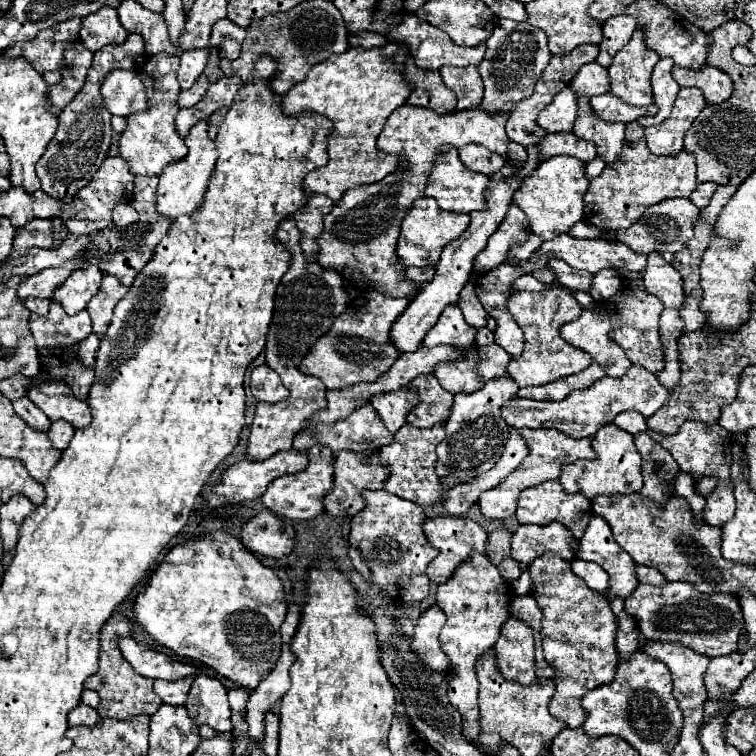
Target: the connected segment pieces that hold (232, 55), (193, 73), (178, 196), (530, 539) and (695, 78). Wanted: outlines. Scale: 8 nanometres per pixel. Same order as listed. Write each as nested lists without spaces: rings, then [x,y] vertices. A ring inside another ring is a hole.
[[[223,38],[223,42],[217,46],[217,50],[219,50],[219,56],[221,56],[221,58],[235,60],[235,58],[239,58],[241,44],[239,44],[239,42],[233,42],[231,38]]]
[[[207,48],[181,52],[181,64],[177,70],[177,80],[179,80],[179,86],[183,90],[191,88],[193,82],[201,76],[201,72],[205,70],[205,64],[207,64],[207,56],[209,56]]]
[[[201,120],[197,126],[191,128],[189,136],[185,138],[185,146],[189,148],[187,158],[183,158],[177,164],[171,164],[163,170],[163,176],[159,178],[159,186],[157,186],[157,204],[155,204],[155,212],[167,220],[175,220],[183,214],[191,214],[195,208],[199,208],[203,194],[209,186],[209,178],[215,170],[215,160],[217,160],[217,152],[215,152],[215,144],[213,140],[207,136],[207,122]]]
[[[557,522],[549,526],[519,526],[511,540],[511,558],[523,566],[529,566],[543,552],[555,552],[563,560],[571,560],[571,540],[571,532]]]
[[[673,66],[673,78],[677,80],[679,86],[699,88],[707,104],[721,104],[733,94],[731,78],[713,66],[705,66],[703,70],[689,70],[681,66]]]

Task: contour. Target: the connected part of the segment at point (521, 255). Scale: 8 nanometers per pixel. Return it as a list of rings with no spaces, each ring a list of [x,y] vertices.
[[[531,234],[531,240],[527,240],[527,244],[515,244],[515,248],[511,248],[507,262],[511,264],[511,260],[529,260],[535,254],[535,248],[539,248],[539,244],[539,236]]]

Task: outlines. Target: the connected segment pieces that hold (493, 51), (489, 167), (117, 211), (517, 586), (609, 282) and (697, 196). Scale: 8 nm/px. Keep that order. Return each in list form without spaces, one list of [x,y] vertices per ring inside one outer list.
[[[499,20],[491,38],[487,40],[487,54],[479,66],[479,74],[485,84],[485,96],[481,106],[489,112],[509,114],[523,98],[531,96],[535,82],[551,60],[547,48],[547,36],[541,28],[531,26],[529,22]]]
[[[467,144],[467,146],[459,148],[459,158],[469,170],[485,174],[485,176],[501,170],[505,164],[505,156],[493,154],[479,144]]]
[[[119,204],[117,208],[113,208],[113,224],[115,226],[129,226],[137,220],[139,220],[139,214],[135,212],[135,208],[131,204]]]
[[[523,570],[521,578],[511,582],[511,592],[515,596],[523,596],[523,594],[529,594],[529,590],[531,590],[531,576],[529,576],[529,570]]]
[[[603,270],[603,272],[597,272],[593,276],[593,282],[591,282],[591,296],[595,300],[607,300],[611,298],[617,290],[621,288],[621,280],[617,276],[617,272],[609,272],[609,270]]]
[[[703,182],[703,184],[697,184],[697,188],[695,188],[695,192],[691,194],[691,202],[701,210],[701,208],[705,208],[707,204],[709,204],[709,200],[711,200],[711,196],[713,196],[713,192],[715,192],[715,188],[717,188],[717,184],[711,184],[711,182]]]

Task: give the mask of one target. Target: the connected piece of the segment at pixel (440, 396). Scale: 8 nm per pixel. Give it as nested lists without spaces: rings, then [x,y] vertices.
[[[433,374],[415,376],[407,388],[419,396],[419,404],[407,414],[407,424],[417,428],[431,428],[447,420],[453,406],[453,394],[443,390]]]

